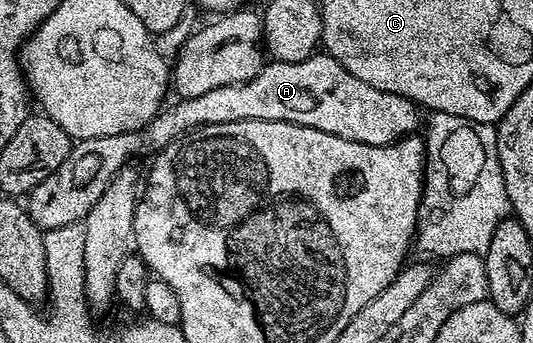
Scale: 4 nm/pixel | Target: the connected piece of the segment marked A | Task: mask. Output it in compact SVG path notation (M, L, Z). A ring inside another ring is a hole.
M314 54L303 62L269 62L247 82L218 86L215 90L207 90L207 94L199 94L199 98L180 99L176 103L162 107L144 131L76 141L70 147L67 158L63 158L63 166L47 174L47 178L43 178L43 182L27 194L27 207L34 222L41 229L48 230L84 221L91 206L103 198L103 190L111 186L115 174L119 174L119 170L133 162L136 156L156 154L185 133L203 126L244 120L291 122L311 126L351 142L387 146L405 136L414 135L417 127L423 124L418 105L399 94L375 90L375 86L355 78L351 70L327 54Z

